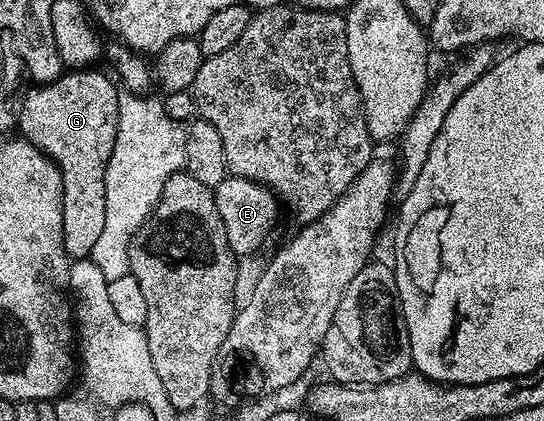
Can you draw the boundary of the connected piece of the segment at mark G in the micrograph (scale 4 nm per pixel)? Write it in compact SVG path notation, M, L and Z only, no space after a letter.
M71 69L48 85L31 87L35 89L24 95L23 106L17 109L18 132L59 168L63 211L75 217L98 218L105 211L105 167L117 139L120 90L110 76L97 70Z

